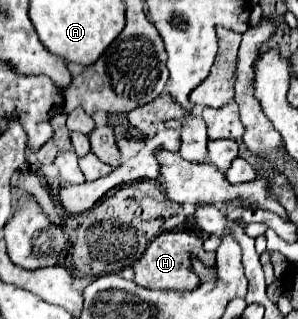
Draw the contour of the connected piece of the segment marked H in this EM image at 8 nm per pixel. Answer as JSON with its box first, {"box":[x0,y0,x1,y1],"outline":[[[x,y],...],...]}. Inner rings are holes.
{"box":[134,231,214,291],"outline":[[[166,231],[150,241],[146,253],[134,263],[134,281],[148,289],[182,289],[190,291],[200,283],[200,277],[192,269],[192,259],[206,263],[206,267],[214,265],[214,253],[202,249],[202,239],[188,231]]]}

